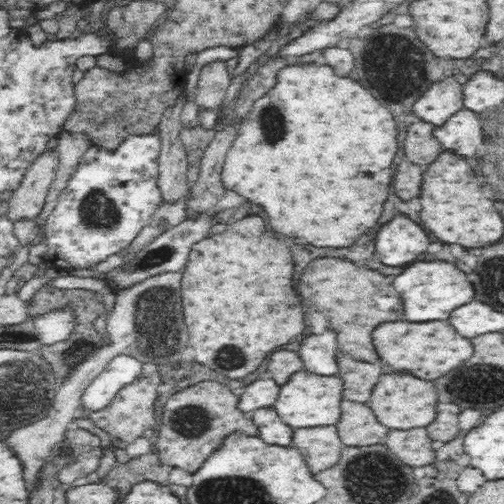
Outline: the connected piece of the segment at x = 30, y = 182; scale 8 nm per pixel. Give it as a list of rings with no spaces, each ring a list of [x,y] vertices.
[[[58,147],[45,148],[26,169],[18,188],[9,198],[8,215],[15,221],[38,216],[46,202],[46,195],[59,173],[60,152]]]

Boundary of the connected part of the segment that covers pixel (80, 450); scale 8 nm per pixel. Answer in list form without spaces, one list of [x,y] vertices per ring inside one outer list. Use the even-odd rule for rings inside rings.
[[[71,427],[65,437],[66,444],[75,450],[79,461],[72,470],[60,474],[60,481],[70,485],[77,478],[87,477],[98,470],[106,450],[102,448],[102,438],[85,429]]]

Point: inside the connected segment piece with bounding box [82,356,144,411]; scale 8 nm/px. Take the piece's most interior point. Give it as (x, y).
(123, 370)

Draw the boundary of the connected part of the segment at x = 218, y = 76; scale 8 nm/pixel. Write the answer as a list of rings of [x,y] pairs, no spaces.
[[[224,61],[212,62],[202,67],[194,98],[196,108],[210,112],[218,110],[230,81]]]

